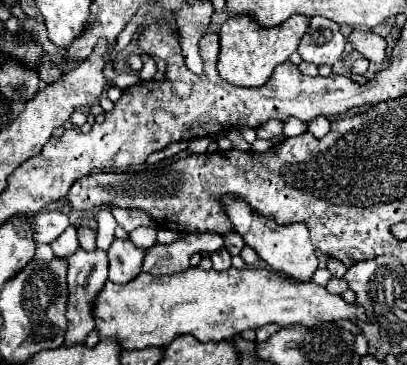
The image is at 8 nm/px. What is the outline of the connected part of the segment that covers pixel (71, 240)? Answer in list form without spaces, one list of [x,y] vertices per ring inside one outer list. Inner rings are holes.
[[[69,226],[50,246],[57,257],[72,255],[79,248],[76,228]]]

